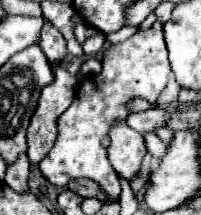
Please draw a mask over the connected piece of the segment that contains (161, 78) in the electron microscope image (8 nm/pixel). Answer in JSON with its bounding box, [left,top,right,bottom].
[41,21,171,199]

